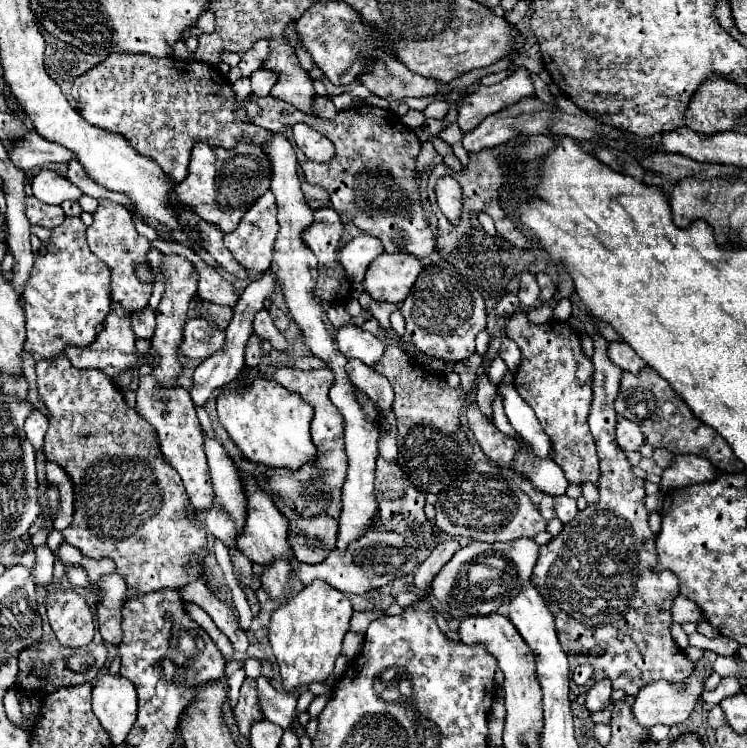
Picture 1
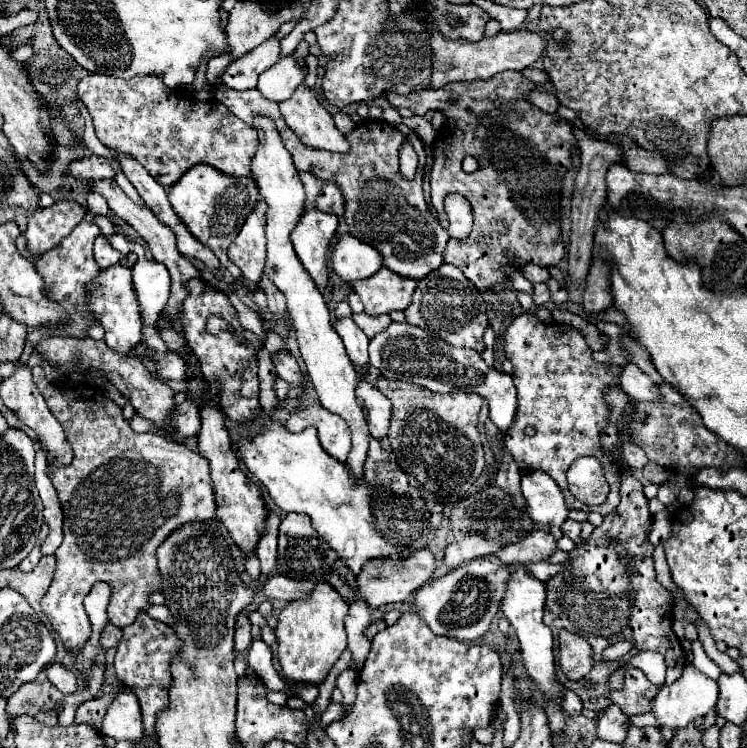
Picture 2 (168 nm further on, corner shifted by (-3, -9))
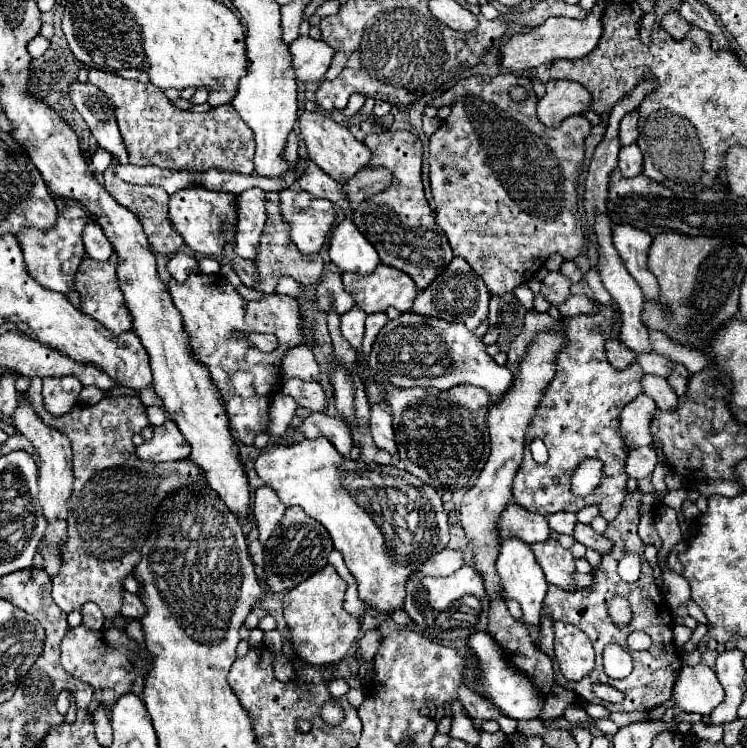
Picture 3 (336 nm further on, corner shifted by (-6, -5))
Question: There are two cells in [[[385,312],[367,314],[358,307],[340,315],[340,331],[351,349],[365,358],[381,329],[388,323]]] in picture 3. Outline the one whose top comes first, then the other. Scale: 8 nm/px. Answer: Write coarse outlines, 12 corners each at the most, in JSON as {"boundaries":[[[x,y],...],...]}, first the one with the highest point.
{"boundaries":[[[358,307],[340,315],[340,331],[360,353],[367,313]],[[385,312],[367,314],[360,357],[369,354],[381,329],[388,323]]]}

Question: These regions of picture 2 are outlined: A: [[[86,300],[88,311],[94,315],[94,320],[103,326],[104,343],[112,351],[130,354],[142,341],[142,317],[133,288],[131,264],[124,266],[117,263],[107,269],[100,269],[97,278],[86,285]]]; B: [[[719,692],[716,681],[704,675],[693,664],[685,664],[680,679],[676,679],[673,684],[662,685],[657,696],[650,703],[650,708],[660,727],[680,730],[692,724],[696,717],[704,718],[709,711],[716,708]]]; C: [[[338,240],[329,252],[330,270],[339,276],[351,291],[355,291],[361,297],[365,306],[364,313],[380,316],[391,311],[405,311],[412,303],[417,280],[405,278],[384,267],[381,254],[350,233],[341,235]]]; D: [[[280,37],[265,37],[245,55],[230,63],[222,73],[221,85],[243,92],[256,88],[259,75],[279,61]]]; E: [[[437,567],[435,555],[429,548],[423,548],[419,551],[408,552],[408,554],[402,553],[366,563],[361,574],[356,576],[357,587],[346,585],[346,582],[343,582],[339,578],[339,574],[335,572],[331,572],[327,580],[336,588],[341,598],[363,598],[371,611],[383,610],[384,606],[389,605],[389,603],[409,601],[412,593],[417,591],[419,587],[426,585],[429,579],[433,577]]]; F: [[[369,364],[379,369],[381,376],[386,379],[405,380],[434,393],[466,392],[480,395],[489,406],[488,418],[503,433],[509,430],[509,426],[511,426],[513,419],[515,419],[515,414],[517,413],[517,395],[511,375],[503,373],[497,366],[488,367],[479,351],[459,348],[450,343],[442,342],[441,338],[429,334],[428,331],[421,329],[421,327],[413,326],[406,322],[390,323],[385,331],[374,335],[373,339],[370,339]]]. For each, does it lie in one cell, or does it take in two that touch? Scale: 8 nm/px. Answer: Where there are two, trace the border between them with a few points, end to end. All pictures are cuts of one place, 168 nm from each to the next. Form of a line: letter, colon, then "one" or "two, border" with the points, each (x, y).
A: one
B: one
C: two, border (383, 267), (381, 266), (366, 278), (346, 284)
D: one
E: one
F: one

